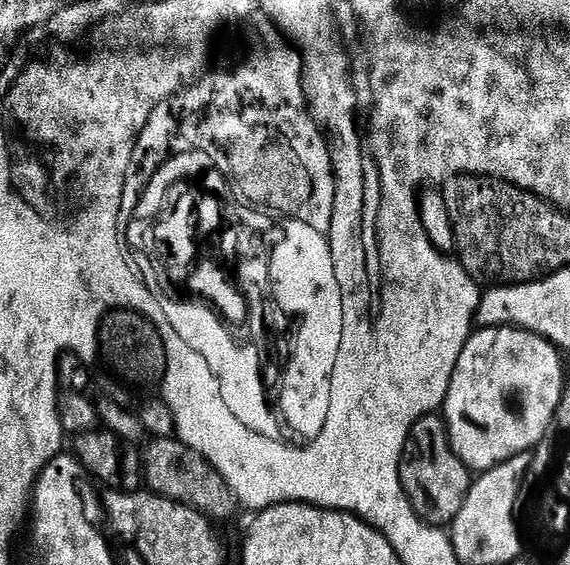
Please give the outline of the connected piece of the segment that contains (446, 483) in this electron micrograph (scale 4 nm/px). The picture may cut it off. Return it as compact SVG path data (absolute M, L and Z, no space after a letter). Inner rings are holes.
M438 413L420 418L412 427L402 448L398 474L412 511L421 521L439 527L449 526L454 520L472 484L471 470L455 455L454 448L450 446L445 420Z

